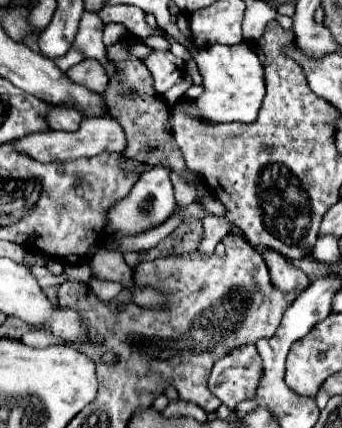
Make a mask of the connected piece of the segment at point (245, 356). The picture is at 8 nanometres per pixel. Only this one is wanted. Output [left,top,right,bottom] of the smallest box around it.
[209,344,262,410]

